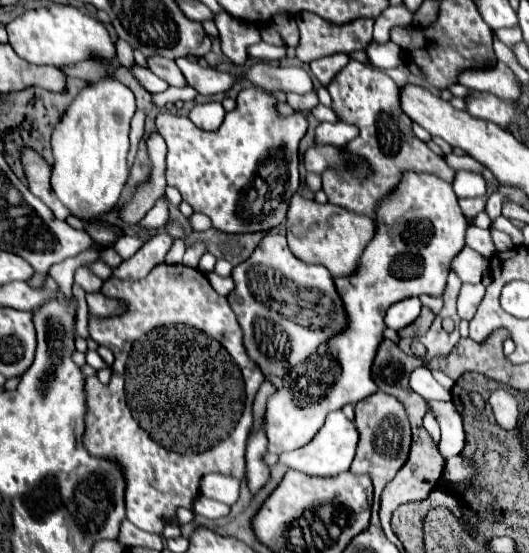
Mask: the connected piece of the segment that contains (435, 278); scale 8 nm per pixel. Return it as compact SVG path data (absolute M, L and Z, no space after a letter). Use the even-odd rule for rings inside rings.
M427 173L403 175L397 189L385 197L377 209L377 231L361 257L359 271L351 277L335 279L335 287L349 315L347 329L323 343L309 361L299 365L299 369L293 369L285 387L267 401L265 435L271 453L279 455L307 445L323 427L327 413L347 403L359 403L377 391L369 371L383 339L385 311L395 301L419 297L421 293L443 297L451 261L465 247L467 227L469 223L449 183ZM301 379L307 381L307 391L323 389L323 395L311 395L311 399L307 399L297 393Z

